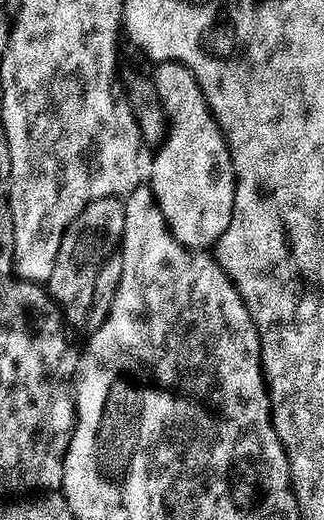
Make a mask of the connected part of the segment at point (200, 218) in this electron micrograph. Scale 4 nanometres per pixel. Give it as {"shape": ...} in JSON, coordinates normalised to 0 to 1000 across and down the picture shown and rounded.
{"shape":[[[556,121],[488,123],[491,137],[472,144],[500,202],[515,213],[525,231],[522,265],[506,279],[488,285],[478,298],[478,317],[466,335],[463,362],[475,367],[491,398],[528,438],[528,450],[540,454],[565,475],[593,479],[651,479],[673,469],[707,440],[707,433],[725,415],[725,306],[713,300],[713,281],[688,262],[664,219],[639,200],[633,179],[608,156],[608,148],[571,125]]]}

